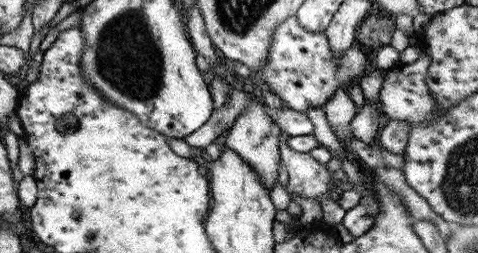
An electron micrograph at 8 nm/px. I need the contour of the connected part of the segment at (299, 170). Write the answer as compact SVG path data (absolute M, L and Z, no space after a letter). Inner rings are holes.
M284 132L278 135L278 150L280 152L280 164L286 168L288 174L288 182L285 186L286 192L289 195L299 195L305 198L313 198L316 200L317 196L327 196L328 190L336 187L333 180L340 178L337 173L328 172L324 164L318 164L308 153L299 153L290 149L286 140L289 136Z

